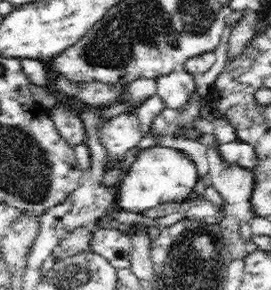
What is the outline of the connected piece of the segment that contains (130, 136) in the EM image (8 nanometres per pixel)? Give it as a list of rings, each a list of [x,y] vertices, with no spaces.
[[[132,110],[105,120],[98,129],[98,134],[112,165],[125,157],[129,149],[137,147],[143,137],[137,114]]]

